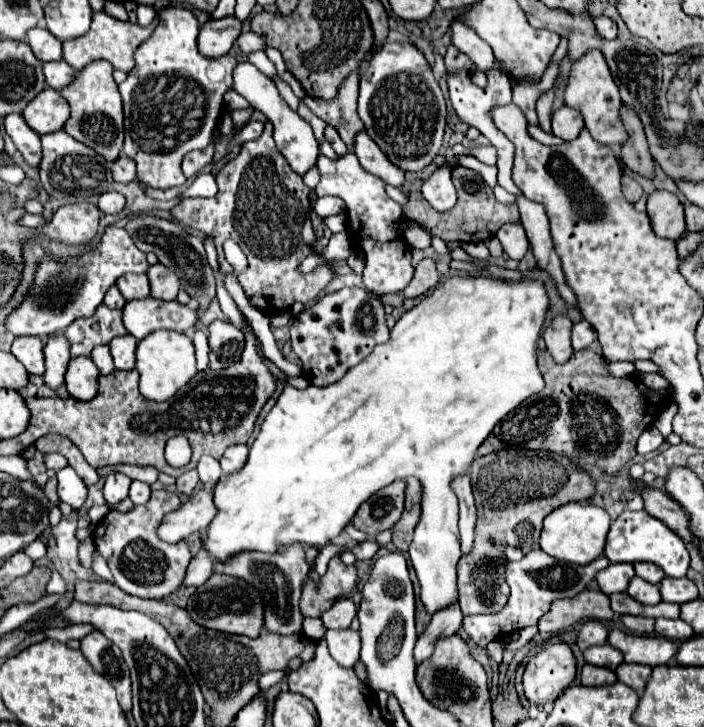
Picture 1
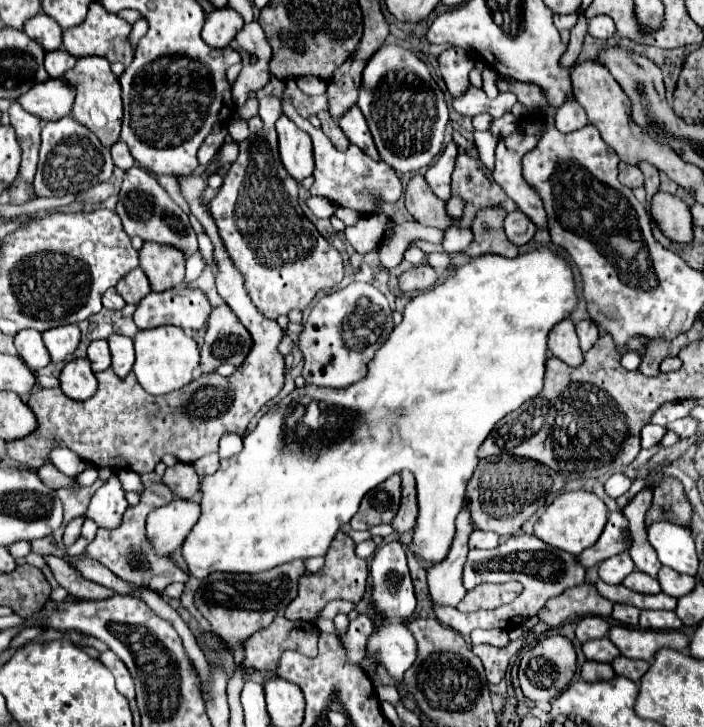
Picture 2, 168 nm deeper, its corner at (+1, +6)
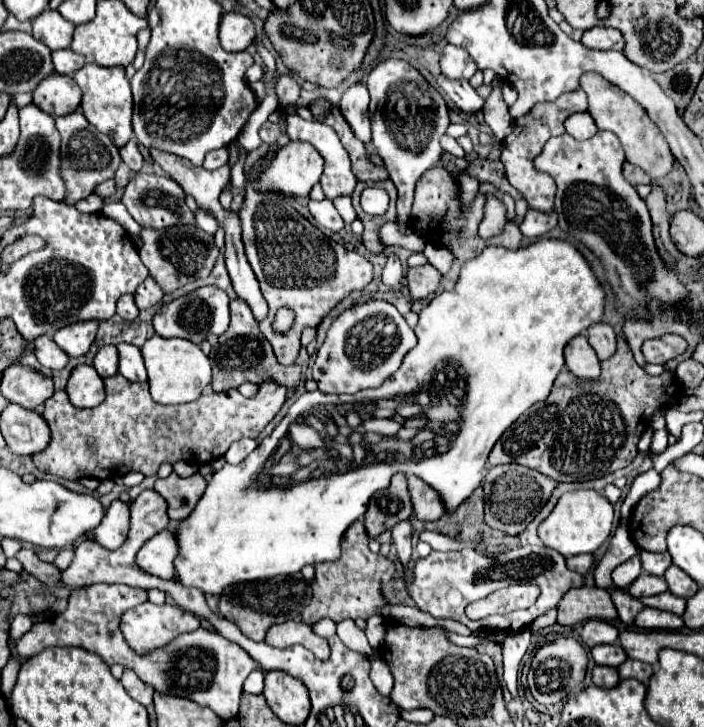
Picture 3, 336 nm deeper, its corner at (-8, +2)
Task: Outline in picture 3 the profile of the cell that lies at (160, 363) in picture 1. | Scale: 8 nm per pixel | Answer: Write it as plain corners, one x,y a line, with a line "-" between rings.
152,336
142,348
142,356
148,370
150,394
158,404
186,404
196,400
210,384
210,358
190,340

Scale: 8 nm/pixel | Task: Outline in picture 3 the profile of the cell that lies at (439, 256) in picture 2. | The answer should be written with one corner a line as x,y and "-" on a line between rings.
426,244
426,250
424,250
424,256
428,258
428,262
432,266
436,266
442,274
446,274
452,266
452,254
446,250
446,248
440,248
440,246
434,246
434,244

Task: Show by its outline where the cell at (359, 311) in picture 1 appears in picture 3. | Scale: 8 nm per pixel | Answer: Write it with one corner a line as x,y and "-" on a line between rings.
384,300
358,304
344,310
332,322
326,340
316,354
312,378
318,382
318,390
324,394
356,394
364,388
378,388
400,368
406,352
414,348
414,344
414,330
392,304

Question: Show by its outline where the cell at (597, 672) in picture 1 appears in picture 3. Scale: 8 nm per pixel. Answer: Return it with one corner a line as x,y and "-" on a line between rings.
594,666
592,682
600,688
614,688
620,682
618,670
612,668
612,666

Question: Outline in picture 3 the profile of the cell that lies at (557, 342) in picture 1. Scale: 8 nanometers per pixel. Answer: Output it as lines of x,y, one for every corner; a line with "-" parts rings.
576,336
568,342
564,348
564,358
566,358
566,368
586,380
594,380
600,376
600,360
594,354
592,346
588,344
586,336

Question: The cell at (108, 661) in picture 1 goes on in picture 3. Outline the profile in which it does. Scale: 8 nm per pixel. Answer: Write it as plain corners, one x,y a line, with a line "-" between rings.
124,670
122,684
124,684
126,692
128,692
136,702
140,702
142,706
150,706
150,704
152,704
154,690
150,690
150,686
146,686
132,670

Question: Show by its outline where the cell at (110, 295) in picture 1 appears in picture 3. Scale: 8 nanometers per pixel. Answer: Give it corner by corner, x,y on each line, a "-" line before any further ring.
126,294
126,296
118,298
118,314
124,320
134,320
138,316
138,308
134,304
134,296
132,294

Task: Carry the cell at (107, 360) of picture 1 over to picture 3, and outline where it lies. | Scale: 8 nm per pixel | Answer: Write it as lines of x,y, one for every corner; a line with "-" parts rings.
102,346
94,356
94,368
102,378
114,376
118,372
118,350
116,346

